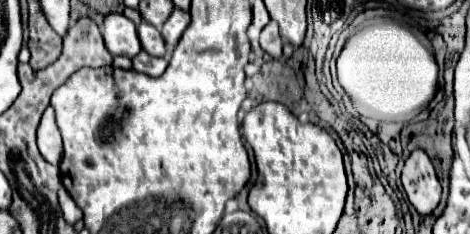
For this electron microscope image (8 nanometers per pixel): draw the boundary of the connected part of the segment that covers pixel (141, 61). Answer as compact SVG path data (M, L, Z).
M140 51L136 57L132 57L132 67L138 71L138 73L144 73L144 75L150 75L150 77L160 77L166 69L166 59L158 59L158 57L152 57L144 51Z

